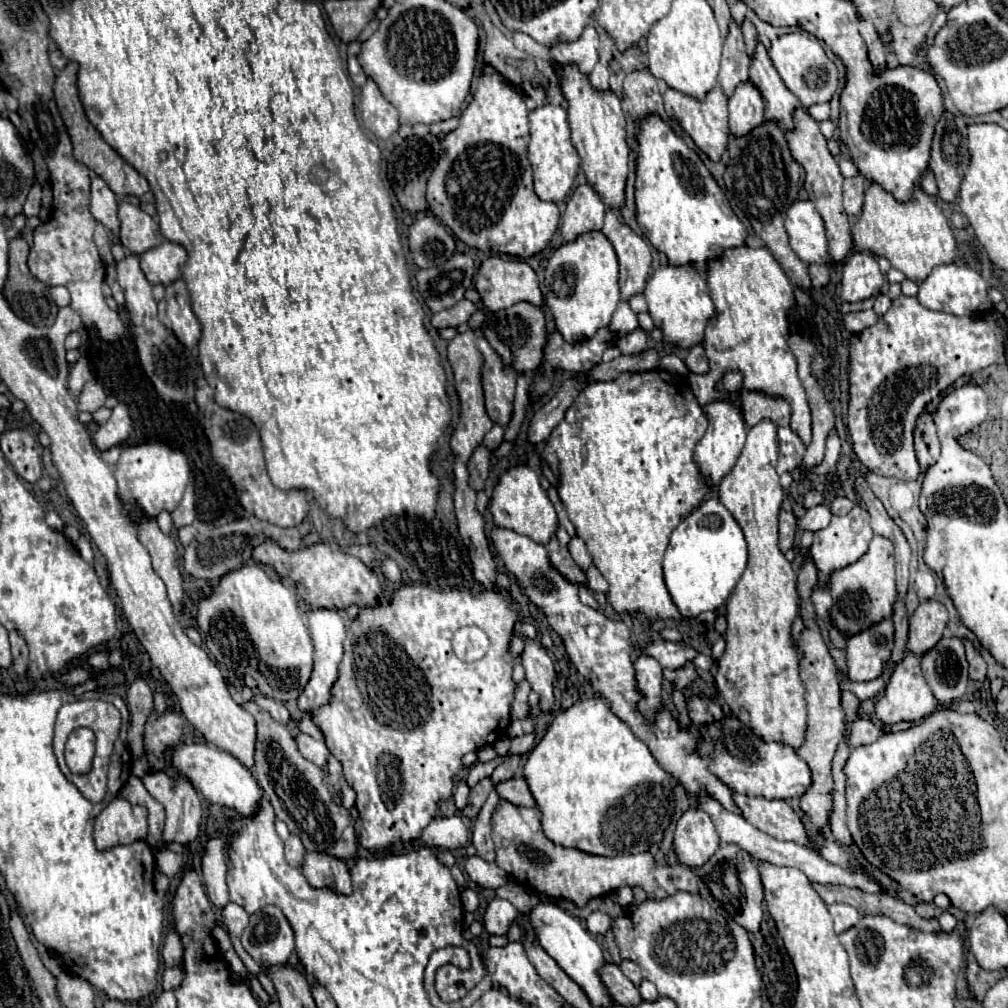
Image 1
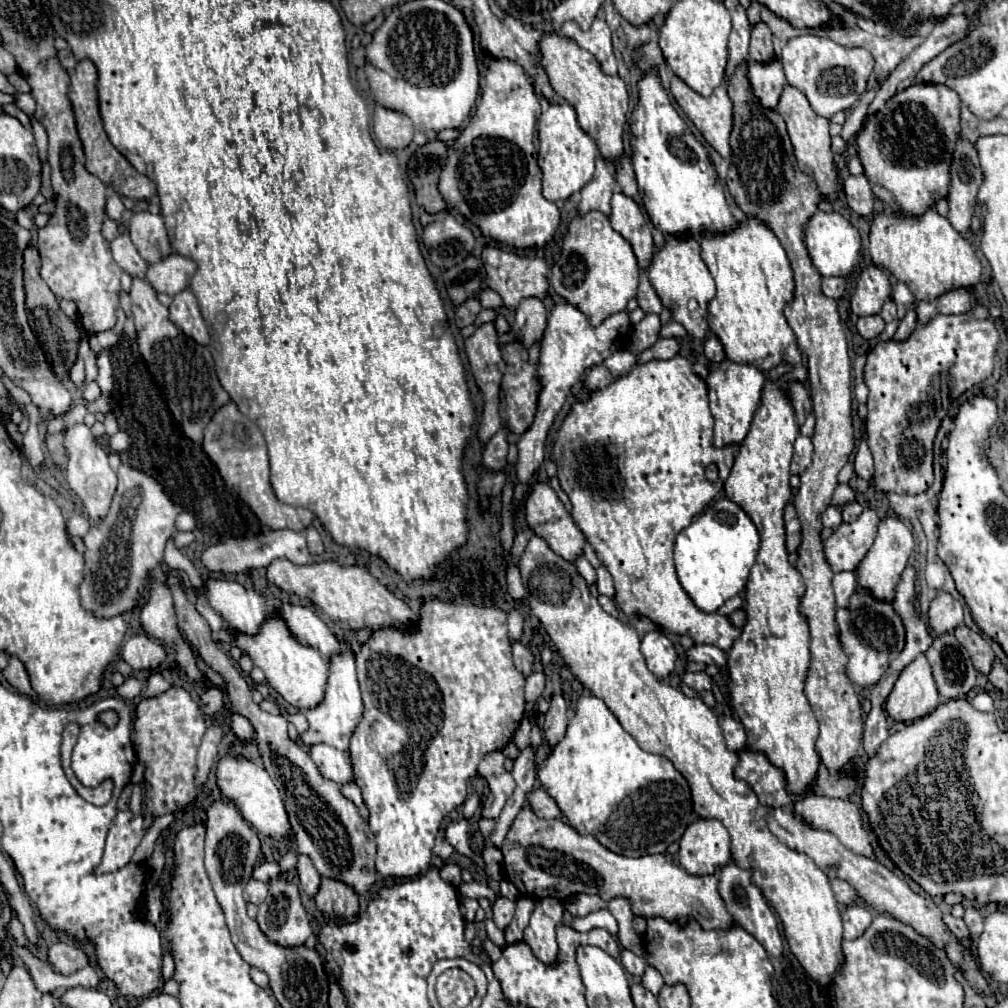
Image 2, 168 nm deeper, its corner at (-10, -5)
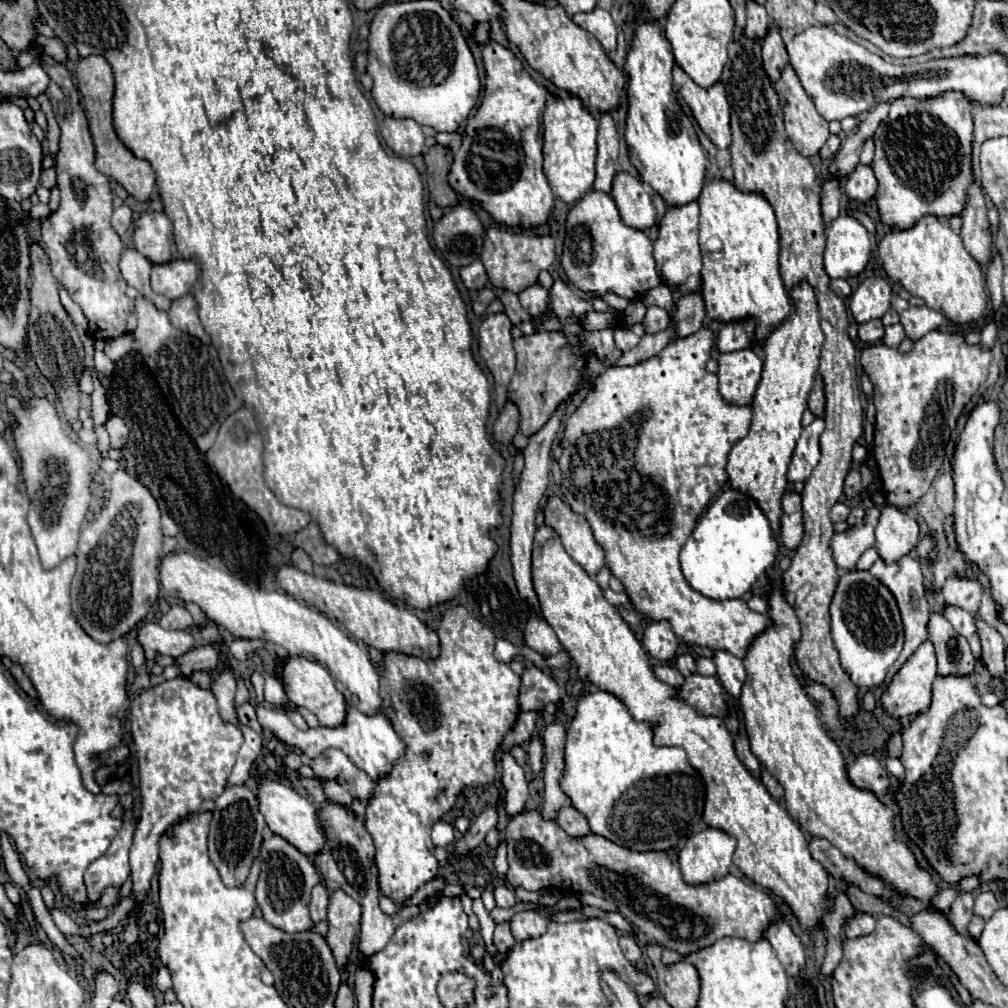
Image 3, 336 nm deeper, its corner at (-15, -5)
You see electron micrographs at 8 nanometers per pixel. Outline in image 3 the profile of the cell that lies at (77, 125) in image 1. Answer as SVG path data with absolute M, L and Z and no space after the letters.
M87 56L79 62L77 66L77 86L79 92L83 96L83 108L89 120L89 130L93 136L93 144L95 144L95 168L105 174L111 176L115 182L119 182L135 200L145 202L149 200L153 186L155 186L155 172L153 168L145 162L135 158L125 146L123 142L117 138L115 130L113 130L113 120L111 120L111 100L113 100L113 72L109 62L103 56Z

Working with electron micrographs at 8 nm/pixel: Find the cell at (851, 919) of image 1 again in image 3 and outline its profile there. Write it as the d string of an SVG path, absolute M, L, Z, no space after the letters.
M857 912L855 916L851 916L845 922L845 936L847 938L857 938L857 936L865 936L869 932L873 932L875 928L875 918L871 914L865 912Z

